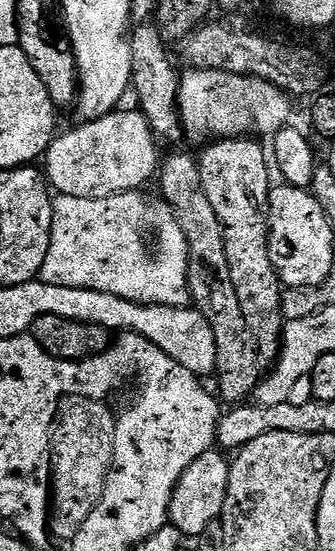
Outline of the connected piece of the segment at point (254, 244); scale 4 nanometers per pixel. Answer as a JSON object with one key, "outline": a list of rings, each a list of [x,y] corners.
{"outline":[[[239,136],[211,141],[205,147],[207,150],[197,155],[197,159],[204,192],[208,192],[208,200],[212,208],[216,208],[216,216],[222,225],[228,272],[232,272],[232,288],[236,288],[240,312],[244,312],[244,320],[248,320],[248,328],[256,340],[258,361],[273,364],[282,353],[284,287],[270,259],[272,166],[268,161],[267,147],[265,150],[252,139],[250,136]]]}

